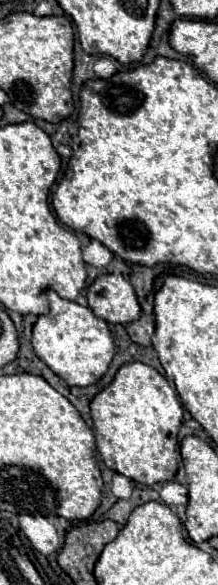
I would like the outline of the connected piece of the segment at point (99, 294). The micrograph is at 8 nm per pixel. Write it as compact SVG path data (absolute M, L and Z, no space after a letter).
M120 274L98 276L88 288L88 306L110 324L128 324L140 316L134 288Z

